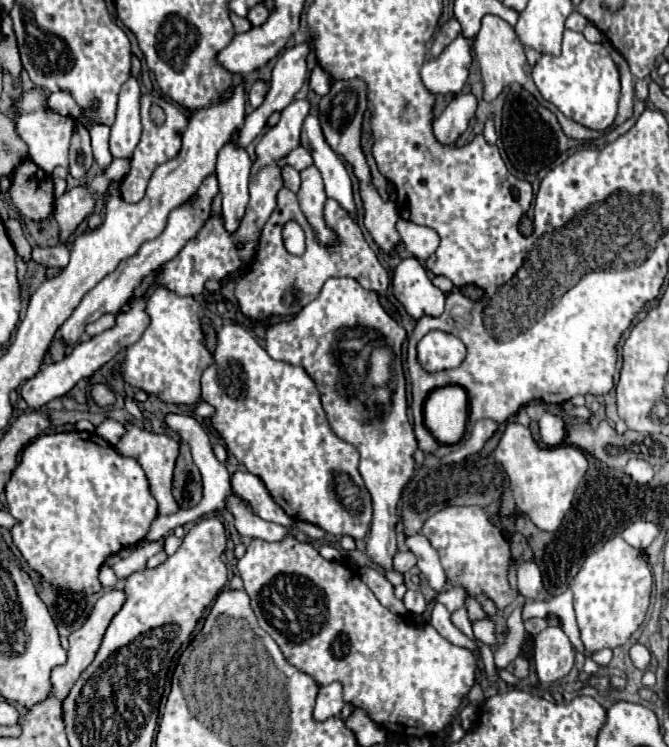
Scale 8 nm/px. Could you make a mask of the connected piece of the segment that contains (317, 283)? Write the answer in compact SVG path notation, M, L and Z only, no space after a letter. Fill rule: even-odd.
M282 188L278 192L278 206L262 230L260 250L256 254L256 260L252 262L250 272L236 284L236 298L246 318L256 320L256 322L262 322L272 316L294 318L306 304L310 304L318 296L324 282L334 276L336 278L348 276L348 278L358 280L358 284L366 290L374 290L380 294L386 292L390 284L390 276L380 264L374 250L364 240L362 230L354 222L354 218L336 200L330 200L330 198L326 200L326 206L324 206L324 218L338 236L346 236L346 248L330 248L330 250L322 248L316 242L314 232L298 206L297 194L290 192L288 188ZM290 220L298 222L306 234L306 252L302 256L292 256L282 244L282 228Z

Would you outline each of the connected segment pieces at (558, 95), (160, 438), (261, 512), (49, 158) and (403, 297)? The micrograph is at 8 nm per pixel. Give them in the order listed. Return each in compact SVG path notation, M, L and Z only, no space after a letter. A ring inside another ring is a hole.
M566 30L562 38L562 54L544 54L532 68L532 78L542 98L552 102L570 120L590 130L606 130L608 126L612 126L620 98L620 76L603 44L592 44L584 38L582 32Z
M126 423L125 428L126 434L116 444L116 452L124 454L124 456L130 456L130 458L138 458L136 462L146 472L146 476L150 480L152 496L158 502L158 514L176 514L178 512L178 504L172 498L170 488L172 488L172 470L174 470L174 462L176 462L179 455L180 443L166 434L144 432L144 428L135 425Z
M236 470L232 474L232 490L238 498L242 498L250 510L262 518L262 520L270 520L276 524L282 524L286 528L294 526L294 520L290 516L286 516L286 512L282 512L282 508L278 508L278 504L274 504L272 496L266 492L266 486L262 484L262 480L246 470Z
M32 90L22 100L18 100L20 118L16 120L16 132L18 136L28 144L28 156L42 168L46 174L52 174L56 166L68 166L68 150L70 150L70 138L76 128L76 120L68 116L60 116L58 112L44 106L44 92Z
M404 258L398 264L392 278L392 292L414 320L424 314L440 316L444 310L444 294L430 282L416 258Z

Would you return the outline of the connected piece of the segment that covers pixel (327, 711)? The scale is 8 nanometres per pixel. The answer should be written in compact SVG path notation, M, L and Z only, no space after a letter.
M334 682L334 684L320 686L320 692L318 692L318 698L316 698L316 706L314 706L314 720L322 722L326 718L340 716L342 706L344 706L342 684Z

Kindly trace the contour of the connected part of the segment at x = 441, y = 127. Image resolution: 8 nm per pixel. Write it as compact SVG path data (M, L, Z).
M460 92L450 100L446 110L434 120L434 134L442 144L454 144L456 138L468 128L470 118L478 108L472 92Z

